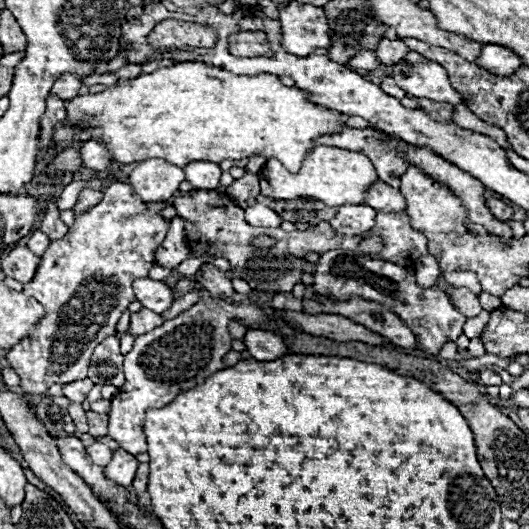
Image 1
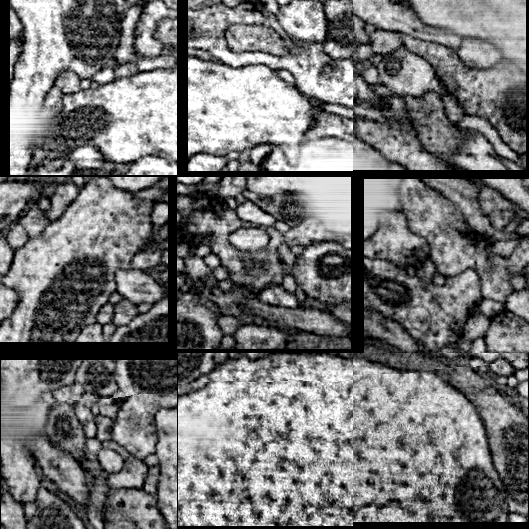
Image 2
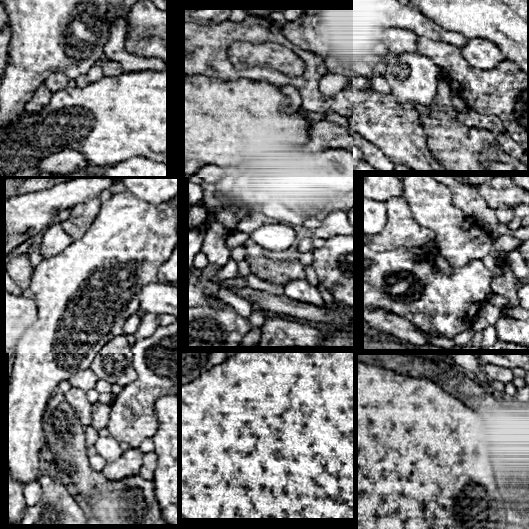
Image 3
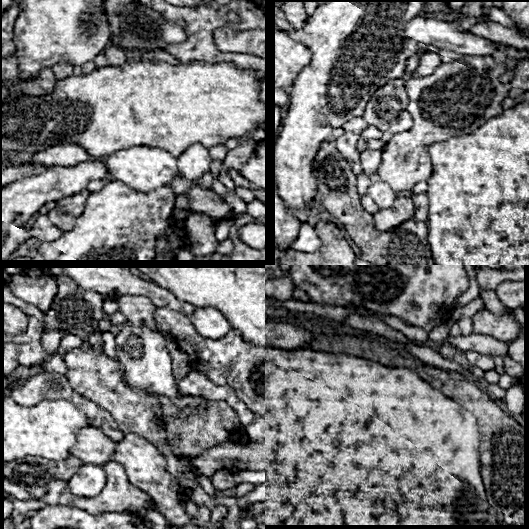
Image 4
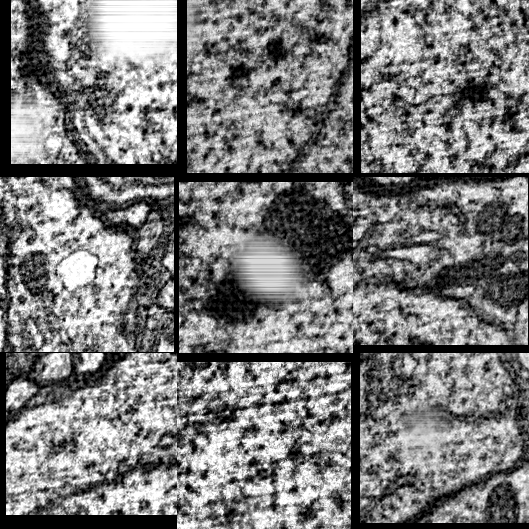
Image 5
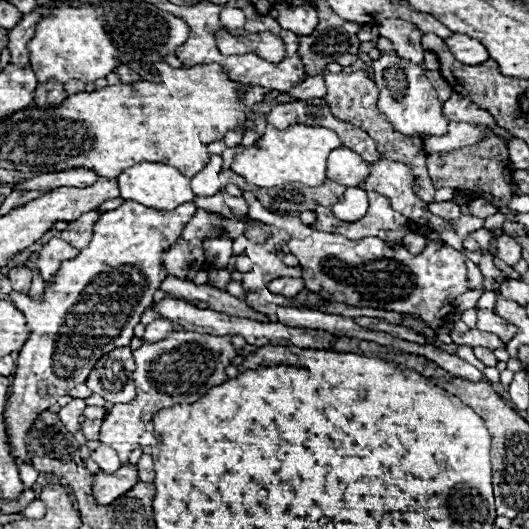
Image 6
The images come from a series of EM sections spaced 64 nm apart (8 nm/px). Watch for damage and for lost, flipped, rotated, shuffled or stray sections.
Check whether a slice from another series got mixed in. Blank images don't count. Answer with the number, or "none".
5

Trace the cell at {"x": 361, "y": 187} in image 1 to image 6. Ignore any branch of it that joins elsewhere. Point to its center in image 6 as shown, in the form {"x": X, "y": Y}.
{"x": 299, "y": 156}

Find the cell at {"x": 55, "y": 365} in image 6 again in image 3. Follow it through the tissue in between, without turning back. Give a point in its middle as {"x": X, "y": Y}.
{"x": 82, "y": 297}

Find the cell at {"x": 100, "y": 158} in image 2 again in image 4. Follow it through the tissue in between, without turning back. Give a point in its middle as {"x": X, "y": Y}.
{"x": 68, "y": 156}

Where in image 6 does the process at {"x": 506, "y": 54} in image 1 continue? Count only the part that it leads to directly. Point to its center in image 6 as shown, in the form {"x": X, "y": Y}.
{"x": 470, "y": 52}

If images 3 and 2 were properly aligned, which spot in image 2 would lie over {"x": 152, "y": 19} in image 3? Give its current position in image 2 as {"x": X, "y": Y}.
{"x": 164, "y": 18}

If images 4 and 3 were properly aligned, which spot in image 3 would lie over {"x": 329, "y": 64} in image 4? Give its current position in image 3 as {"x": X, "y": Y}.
{"x": 52, "y": 324}

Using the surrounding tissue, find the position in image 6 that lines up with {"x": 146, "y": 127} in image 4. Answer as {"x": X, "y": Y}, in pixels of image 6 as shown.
{"x": 159, "y": 146}

